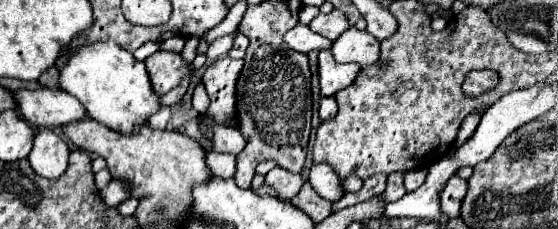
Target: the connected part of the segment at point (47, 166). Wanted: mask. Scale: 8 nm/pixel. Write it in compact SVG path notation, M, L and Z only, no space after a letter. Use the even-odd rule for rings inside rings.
M50 128L38 130L34 136L34 146L28 156L32 170L44 178L58 178L68 164L70 148L62 136Z

